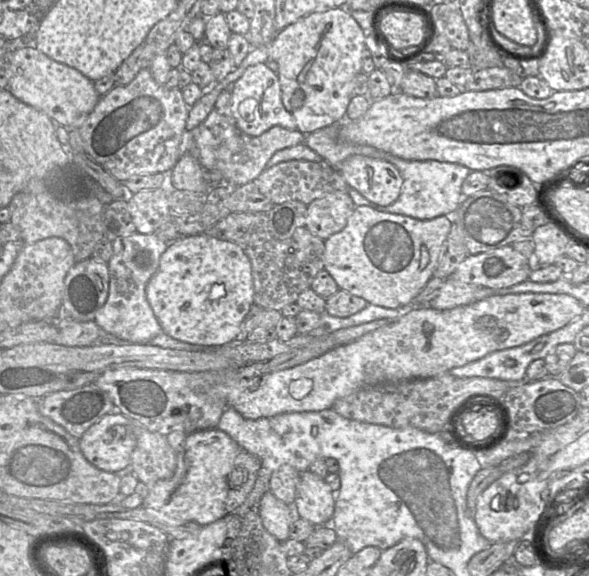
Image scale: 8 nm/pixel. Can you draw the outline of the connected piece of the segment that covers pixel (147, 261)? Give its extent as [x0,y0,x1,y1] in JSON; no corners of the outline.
[94,231,171,344]

